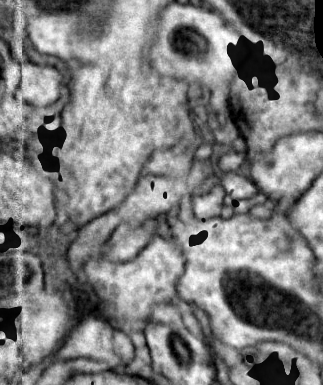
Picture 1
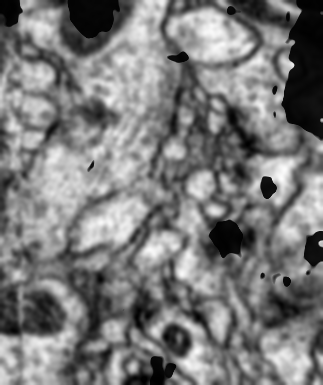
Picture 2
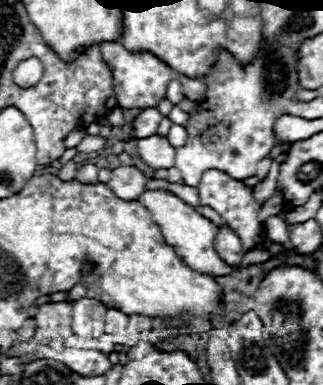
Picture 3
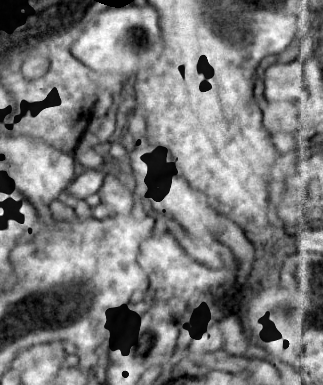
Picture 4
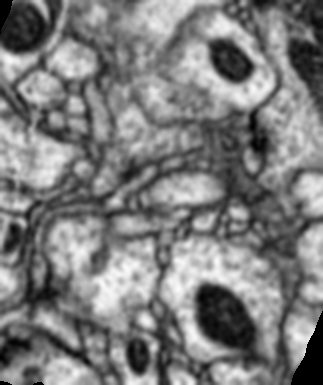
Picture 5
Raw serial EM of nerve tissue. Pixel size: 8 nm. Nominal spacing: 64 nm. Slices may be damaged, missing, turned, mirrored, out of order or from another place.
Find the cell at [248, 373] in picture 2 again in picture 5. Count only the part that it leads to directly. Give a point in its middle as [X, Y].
[227, 299]

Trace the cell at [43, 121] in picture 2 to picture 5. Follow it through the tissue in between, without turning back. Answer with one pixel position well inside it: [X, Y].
[74, 105]

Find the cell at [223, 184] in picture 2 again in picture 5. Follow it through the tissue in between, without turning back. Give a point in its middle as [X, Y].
[239, 213]

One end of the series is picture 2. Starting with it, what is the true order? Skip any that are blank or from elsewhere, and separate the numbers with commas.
2, 3, 4, 1, 5

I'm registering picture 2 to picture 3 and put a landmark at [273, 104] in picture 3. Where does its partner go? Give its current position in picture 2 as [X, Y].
[245, 308]

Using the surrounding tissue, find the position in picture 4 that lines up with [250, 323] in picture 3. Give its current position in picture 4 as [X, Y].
[295, 275]

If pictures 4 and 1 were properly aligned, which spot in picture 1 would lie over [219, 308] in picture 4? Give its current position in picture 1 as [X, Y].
[103, 308]

